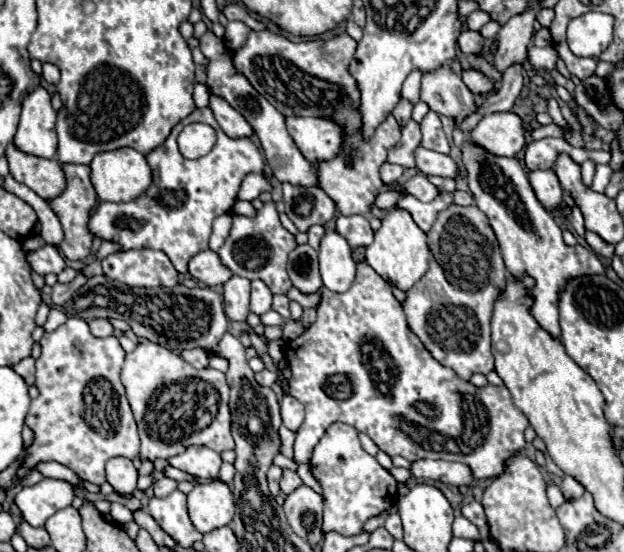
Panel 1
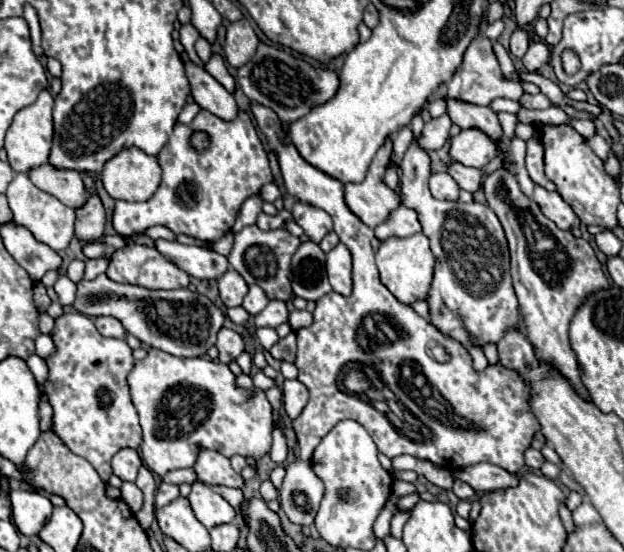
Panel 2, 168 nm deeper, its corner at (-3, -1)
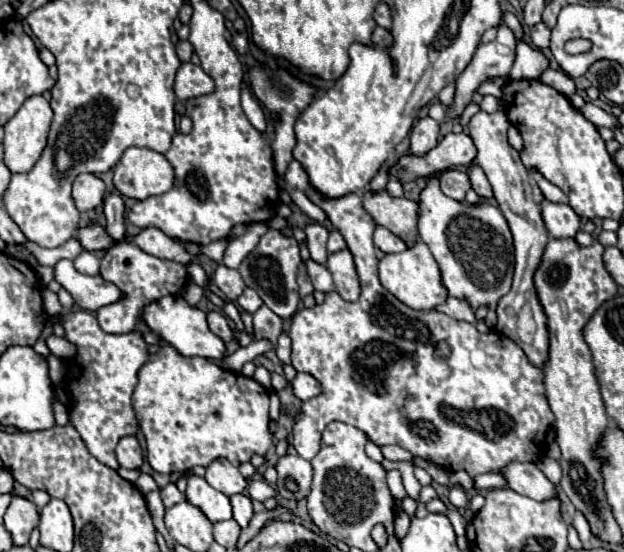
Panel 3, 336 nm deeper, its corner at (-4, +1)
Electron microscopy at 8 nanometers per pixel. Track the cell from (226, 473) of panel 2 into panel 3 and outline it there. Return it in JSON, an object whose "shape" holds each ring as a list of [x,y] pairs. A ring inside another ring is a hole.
{"shape":[[[216,458],[210,466],[206,466],[206,476],[204,478],[210,486],[224,492],[226,496],[244,492],[244,488],[248,486],[246,478],[226,458]]]}

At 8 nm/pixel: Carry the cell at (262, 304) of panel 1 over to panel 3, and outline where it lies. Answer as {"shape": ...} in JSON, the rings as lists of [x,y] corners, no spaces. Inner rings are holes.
{"shape":[[[246,288],[246,290],[242,292],[242,296],[238,298],[238,304],[240,304],[240,308],[244,308],[246,312],[254,314],[254,312],[264,304],[264,302],[262,302],[262,298],[256,294],[256,290]]]}

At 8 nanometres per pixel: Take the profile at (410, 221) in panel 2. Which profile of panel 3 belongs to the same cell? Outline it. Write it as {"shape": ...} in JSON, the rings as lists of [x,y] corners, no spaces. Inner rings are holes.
{"shape":[[[378,226],[376,230],[374,230],[374,246],[378,246],[382,252],[386,252],[386,254],[390,254],[390,252],[402,252],[402,250],[406,250],[408,246],[406,246],[406,242],[400,238],[400,236],[396,236],[396,234],[392,234],[388,228],[384,228],[384,226]]]}

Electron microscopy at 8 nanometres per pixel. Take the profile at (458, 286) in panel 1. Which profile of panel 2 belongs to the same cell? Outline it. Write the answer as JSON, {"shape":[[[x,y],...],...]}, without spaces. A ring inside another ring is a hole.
{"shape":[[[421,114],[413,118],[409,128],[413,130],[413,140],[401,162],[401,198],[407,208],[417,212],[423,234],[429,238],[431,252],[435,256],[435,276],[427,298],[431,316],[435,316],[441,306],[457,306],[463,318],[461,328],[467,330],[467,338],[461,340],[465,348],[469,348],[471,344],[483,346],[487,342],[497,342],[519,320],[517,296],[509,274],[509,248],[505,242],[503,226],[495,212],[485,204],[443,202],[431,196],[427,186],[427,180],[431,176],[431,158],[427,150],[423,150],[417,142],[423,130]]]}

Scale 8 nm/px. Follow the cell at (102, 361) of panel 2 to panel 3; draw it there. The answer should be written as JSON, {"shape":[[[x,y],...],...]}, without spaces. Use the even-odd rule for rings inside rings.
{"shape":[[[64,312],[60,316],[64,338],[76,346],[76,356],[68,358],[68,394],[70,424],[80,434],[88,452],[108,468],[120,468],[114,448],[120,438],[138,432],[138,422],[130,404],[130,396],[138,382],[138,370],[148,360],[142,334],[106,334],[92,312]]]}

